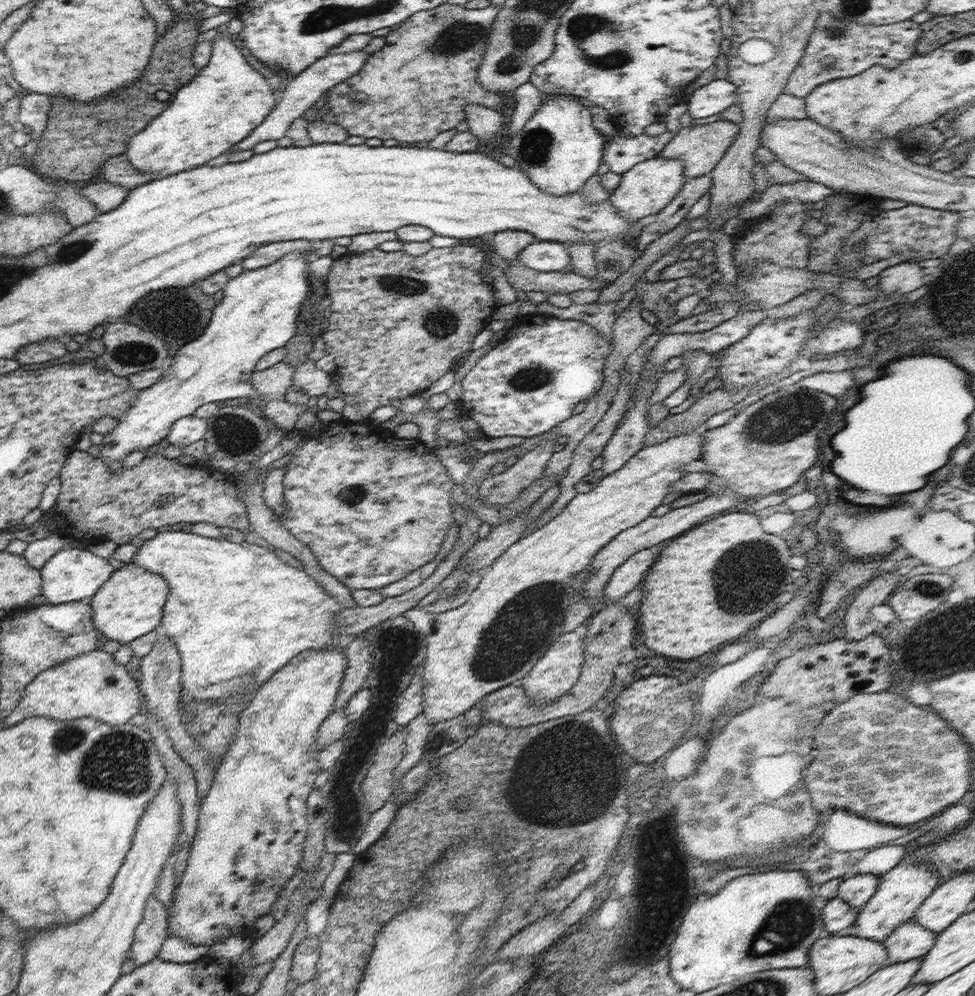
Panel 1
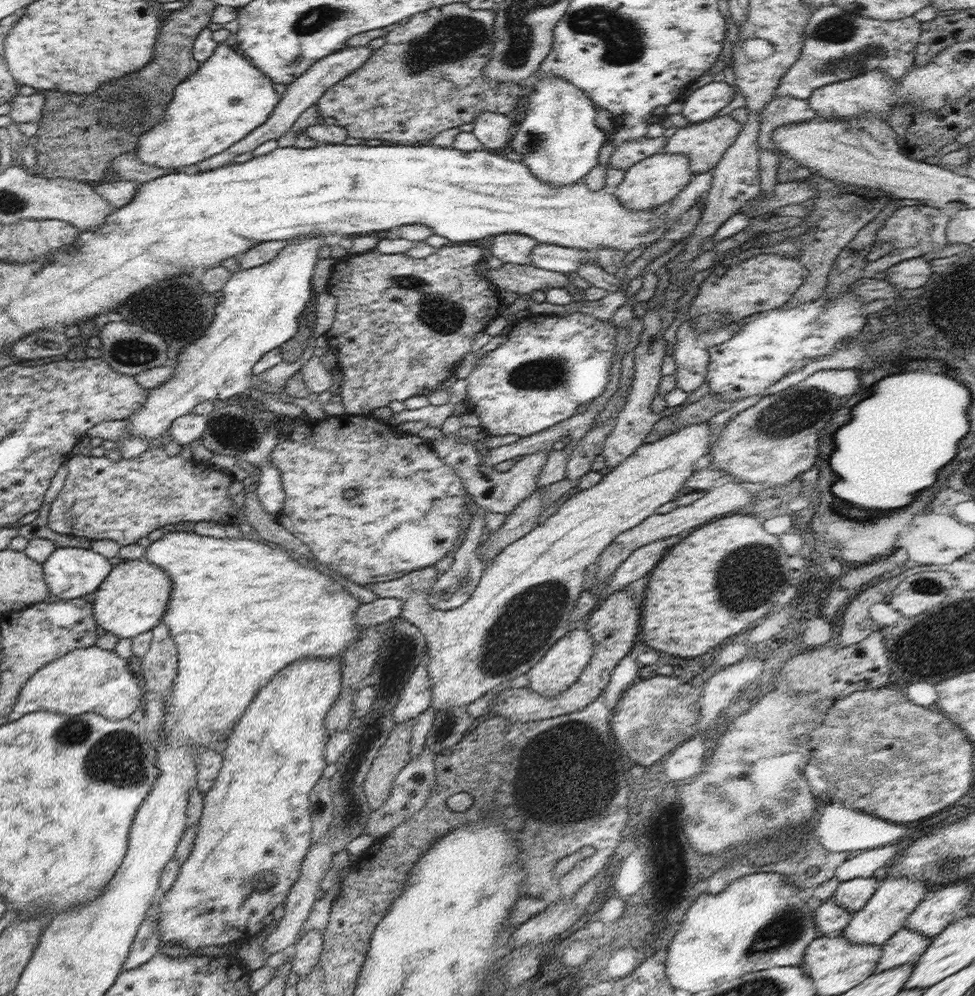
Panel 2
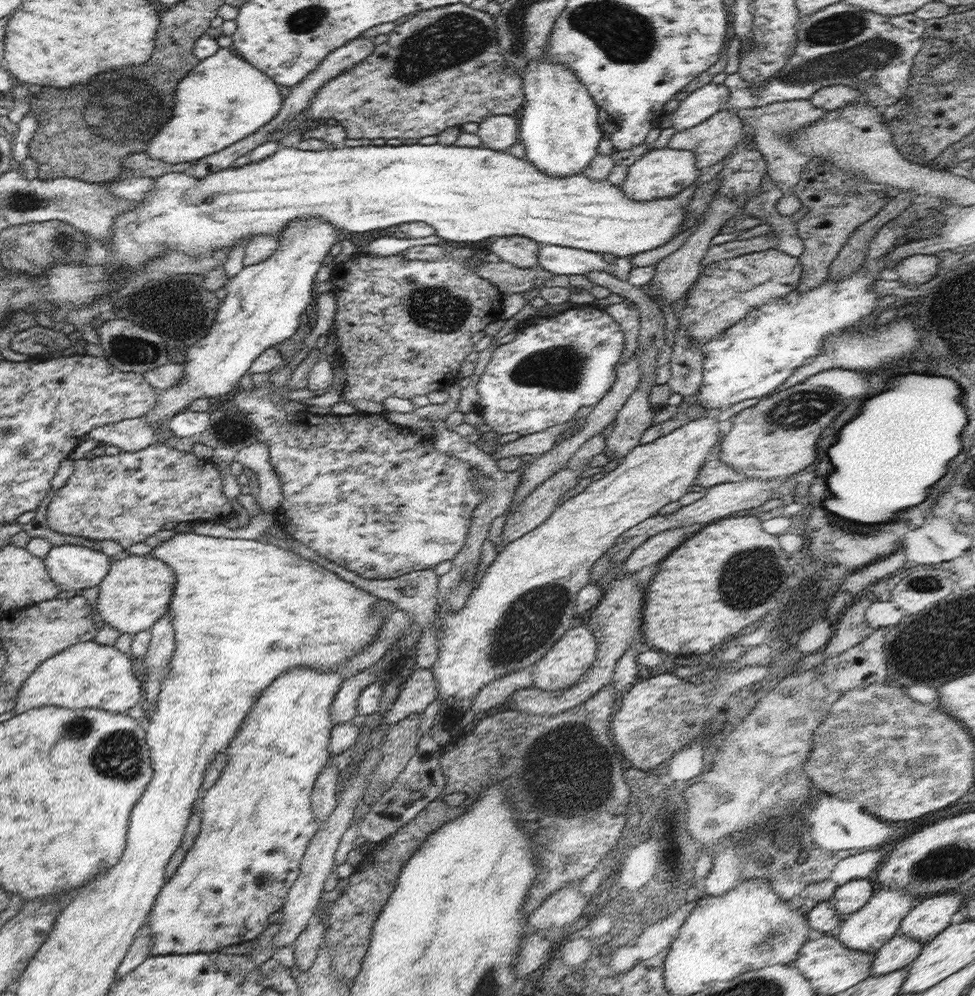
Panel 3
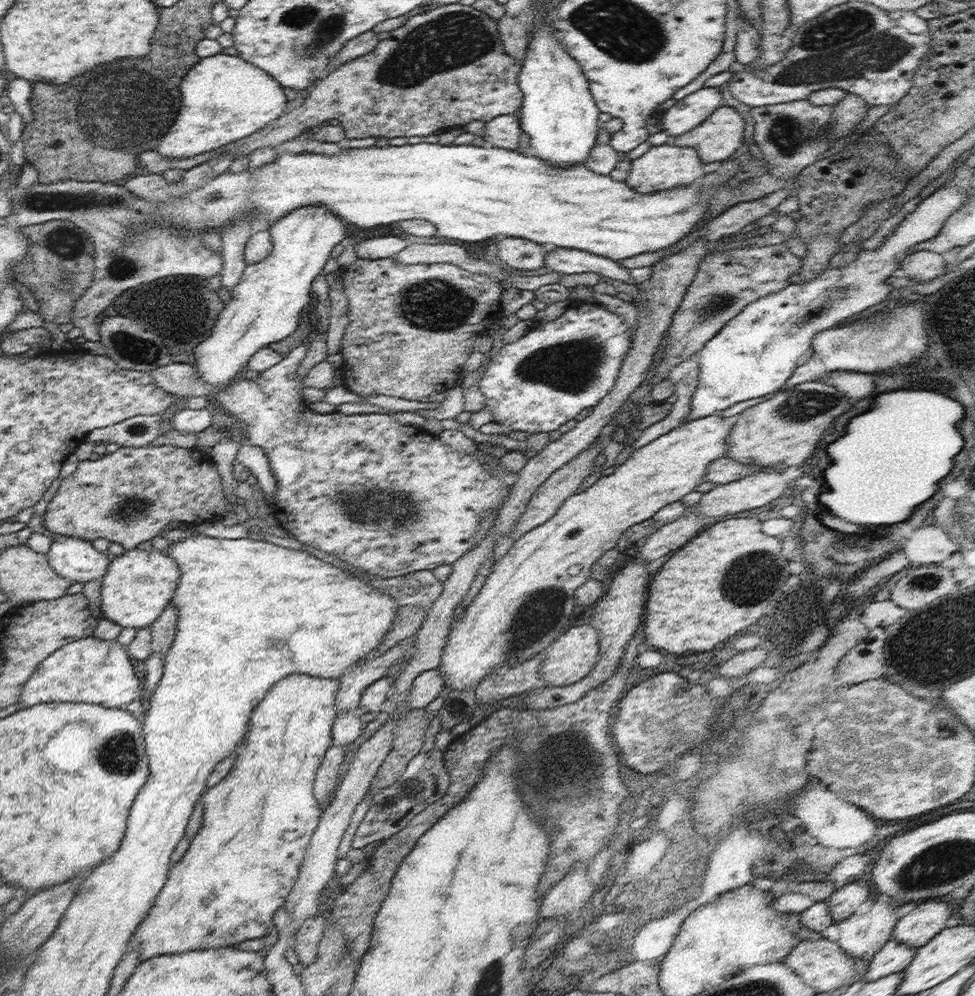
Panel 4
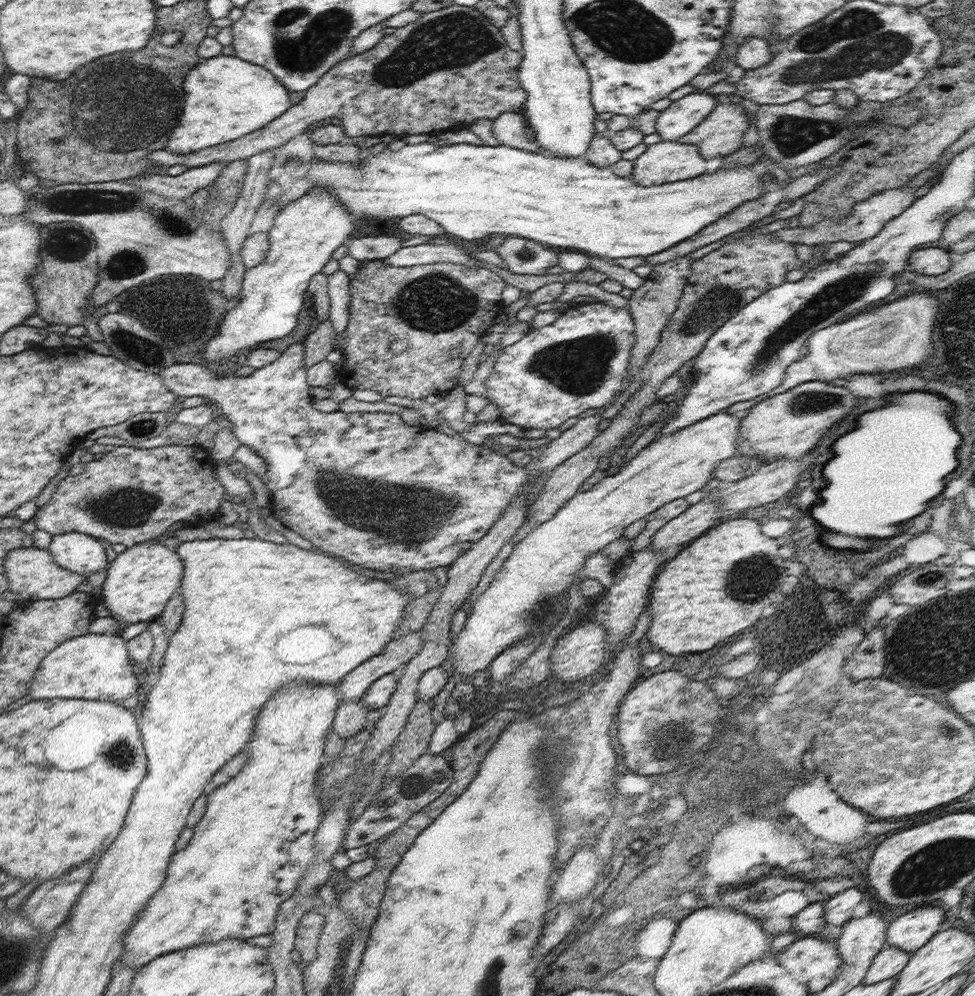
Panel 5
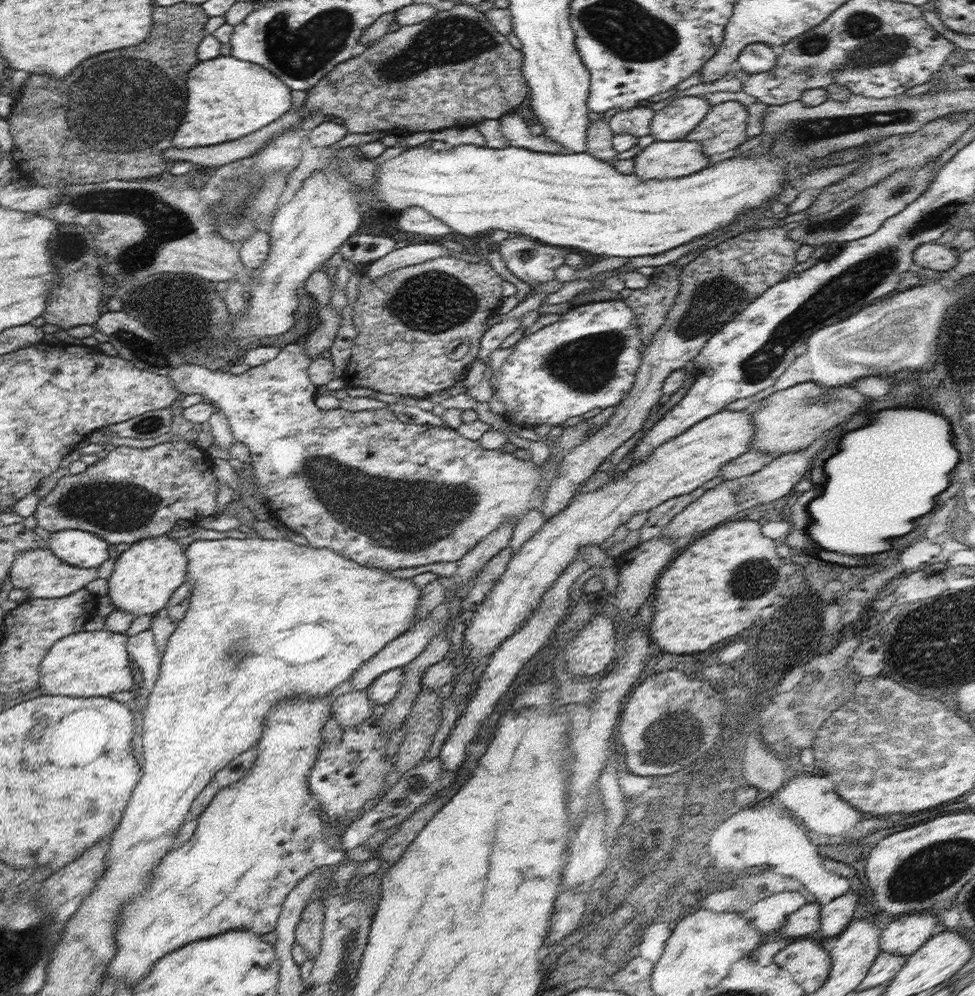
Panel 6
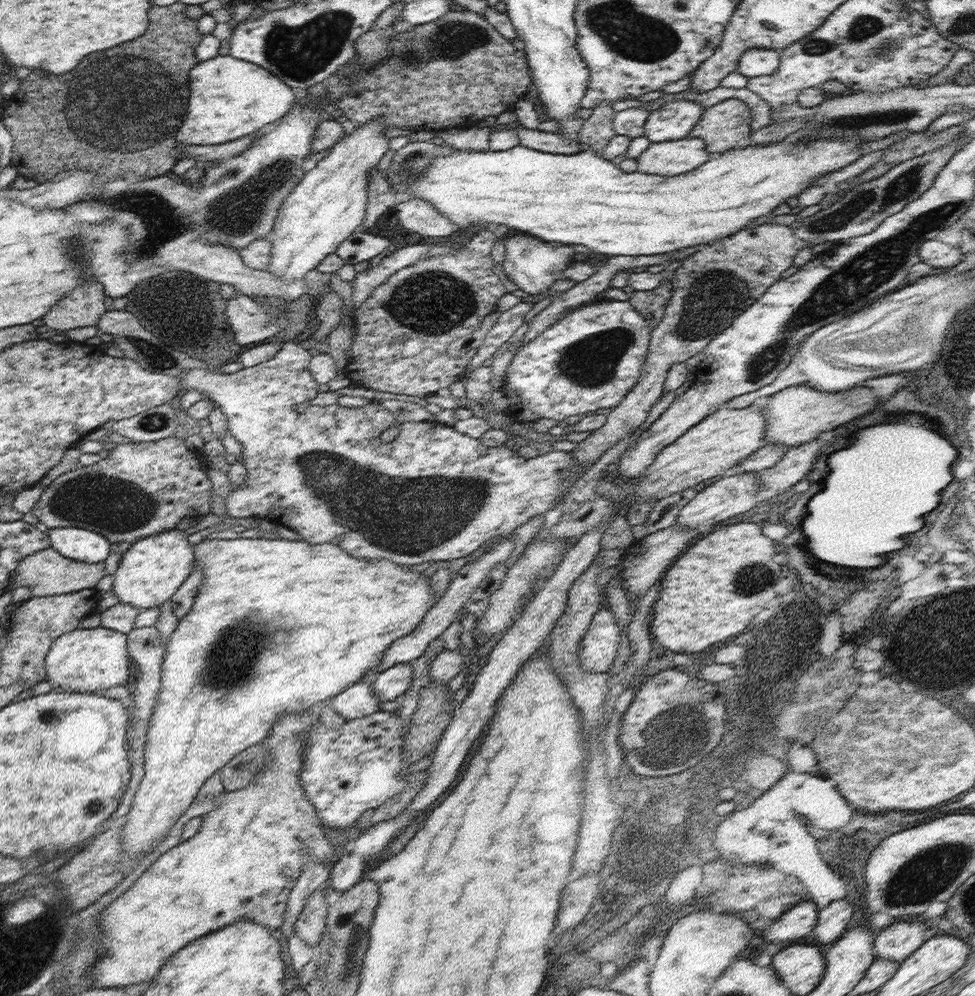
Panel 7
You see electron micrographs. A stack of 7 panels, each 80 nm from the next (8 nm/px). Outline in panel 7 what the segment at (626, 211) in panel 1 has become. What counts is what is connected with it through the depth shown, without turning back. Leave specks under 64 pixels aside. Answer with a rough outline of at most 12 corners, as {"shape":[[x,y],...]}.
{"shape":[[701,138],[651,142],[637,171],[676,176],[708,160]]}

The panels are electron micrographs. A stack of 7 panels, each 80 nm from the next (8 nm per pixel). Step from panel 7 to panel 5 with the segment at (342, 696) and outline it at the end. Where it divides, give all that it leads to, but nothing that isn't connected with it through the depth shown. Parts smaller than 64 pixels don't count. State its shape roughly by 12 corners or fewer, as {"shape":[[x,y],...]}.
{"shape":[[339,701],[334,729],[344,741],[369,724],[364,702]]}

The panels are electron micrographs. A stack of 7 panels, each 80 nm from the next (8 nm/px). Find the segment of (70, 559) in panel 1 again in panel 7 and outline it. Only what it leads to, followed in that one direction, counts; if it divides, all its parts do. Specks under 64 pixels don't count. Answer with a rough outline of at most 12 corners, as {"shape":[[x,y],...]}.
{"shape":[[50,528],[50,547],[80,562],[102,562],[112,543],[84,528]]}

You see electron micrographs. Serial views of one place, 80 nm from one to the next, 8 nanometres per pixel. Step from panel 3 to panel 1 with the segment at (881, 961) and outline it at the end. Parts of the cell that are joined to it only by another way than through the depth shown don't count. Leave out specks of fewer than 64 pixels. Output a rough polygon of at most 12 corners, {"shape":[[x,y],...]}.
{"shape":[[916,921],[883,942],[885,966],[923,958],[937,935]]}

